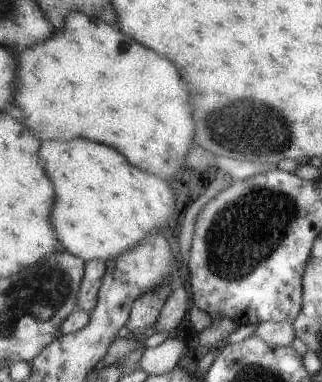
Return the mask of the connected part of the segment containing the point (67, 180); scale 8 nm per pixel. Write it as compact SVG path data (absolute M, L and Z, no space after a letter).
M78 138L72 142L50 140L44 142L42 160L46 160L46 170L57 186L57 206L53 210L53 225L59 239L72 254L88 261L116 258L133 249L150 235L162 231L166 233L168 224L174 224L174 208L178 204L174 183L162 180L156 174L143 171L133 165L123 152L114 150L108 144L98 144L86 138Z

